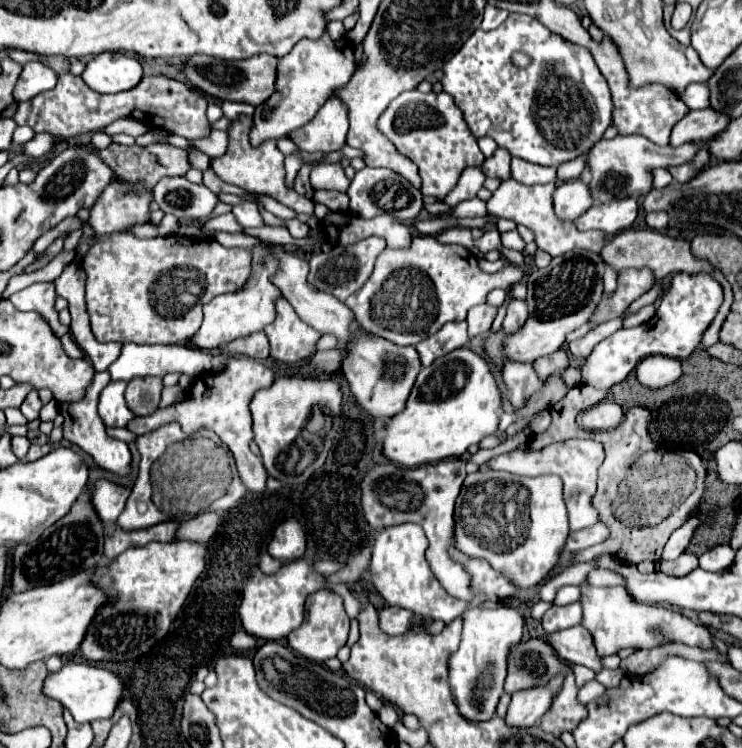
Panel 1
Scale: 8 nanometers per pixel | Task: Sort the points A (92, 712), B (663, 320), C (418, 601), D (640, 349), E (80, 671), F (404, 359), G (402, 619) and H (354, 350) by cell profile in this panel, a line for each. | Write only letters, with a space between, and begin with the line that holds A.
A E
B D
C
F H
G

